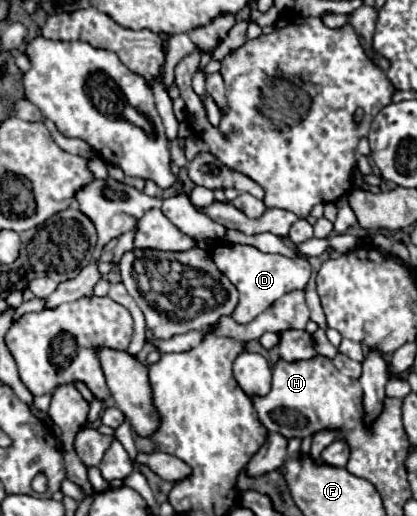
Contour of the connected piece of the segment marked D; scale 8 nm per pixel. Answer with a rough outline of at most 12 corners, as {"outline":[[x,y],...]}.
{"outline":[[216,243],[210,257],[240,293],[232,313],[250,323],[304,289],[308,259]]}

